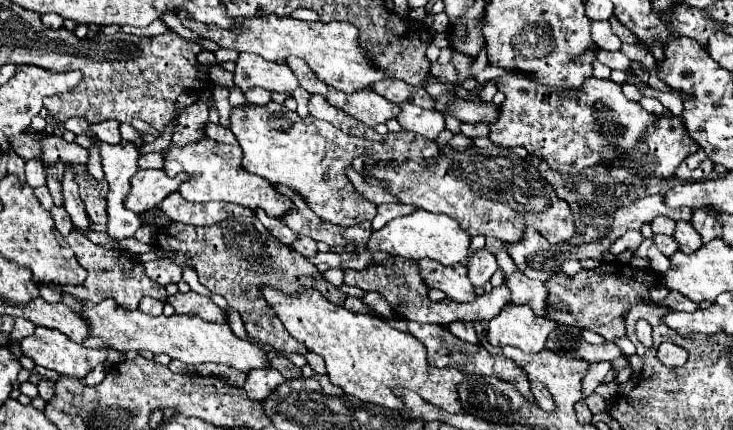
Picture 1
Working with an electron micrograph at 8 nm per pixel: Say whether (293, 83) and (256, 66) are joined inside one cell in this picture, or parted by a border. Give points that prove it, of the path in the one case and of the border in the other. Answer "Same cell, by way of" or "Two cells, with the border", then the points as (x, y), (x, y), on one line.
Same cell, by way of (274, 78)

